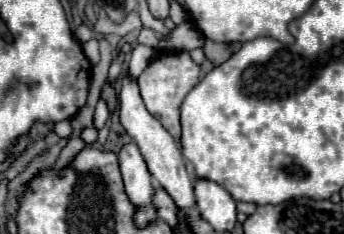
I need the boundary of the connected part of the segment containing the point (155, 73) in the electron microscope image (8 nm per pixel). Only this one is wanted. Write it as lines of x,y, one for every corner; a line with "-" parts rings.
177,51
177,53
163,53
161,57
153,59
143,73
137,77
141,99
147,107
147,111
161,121
161,125
171,133
175,143
179,145
181,141
181,121
179,121
179,109
185,99
185,95
199,83
199,65
195,65
189,57
187,51

